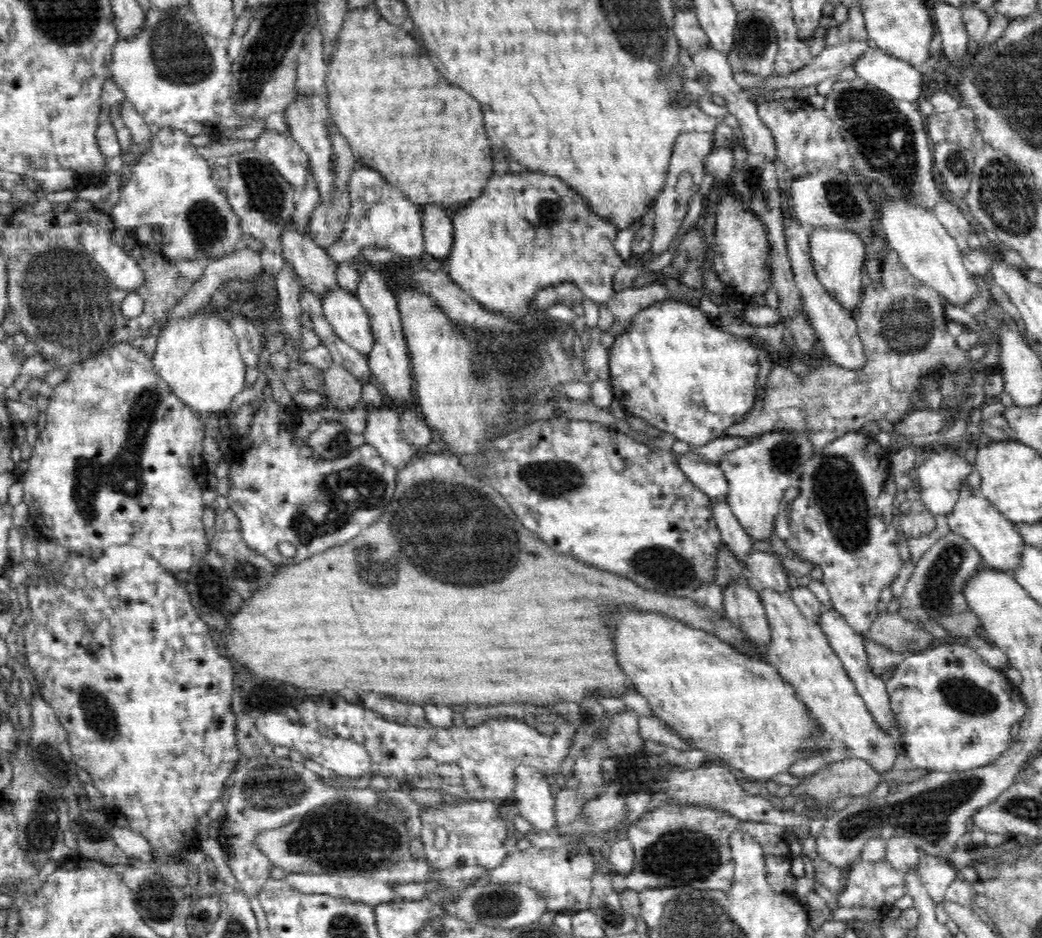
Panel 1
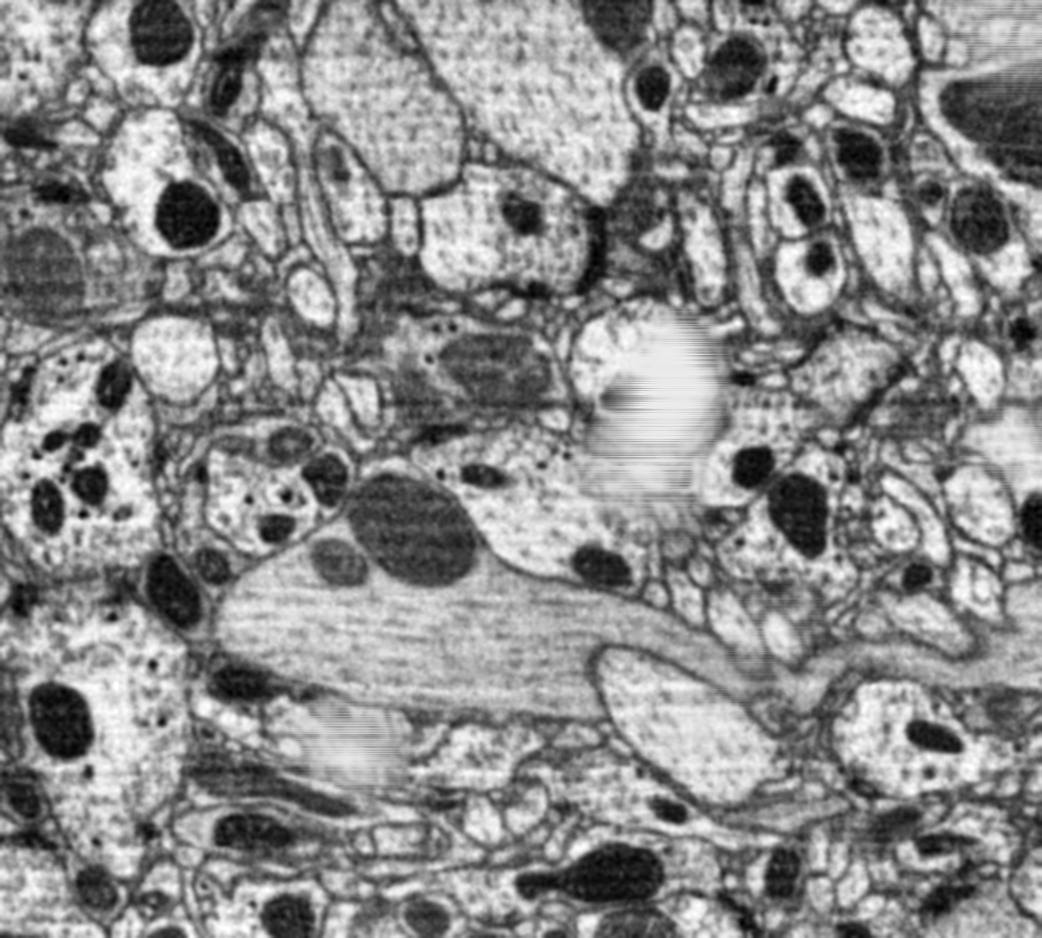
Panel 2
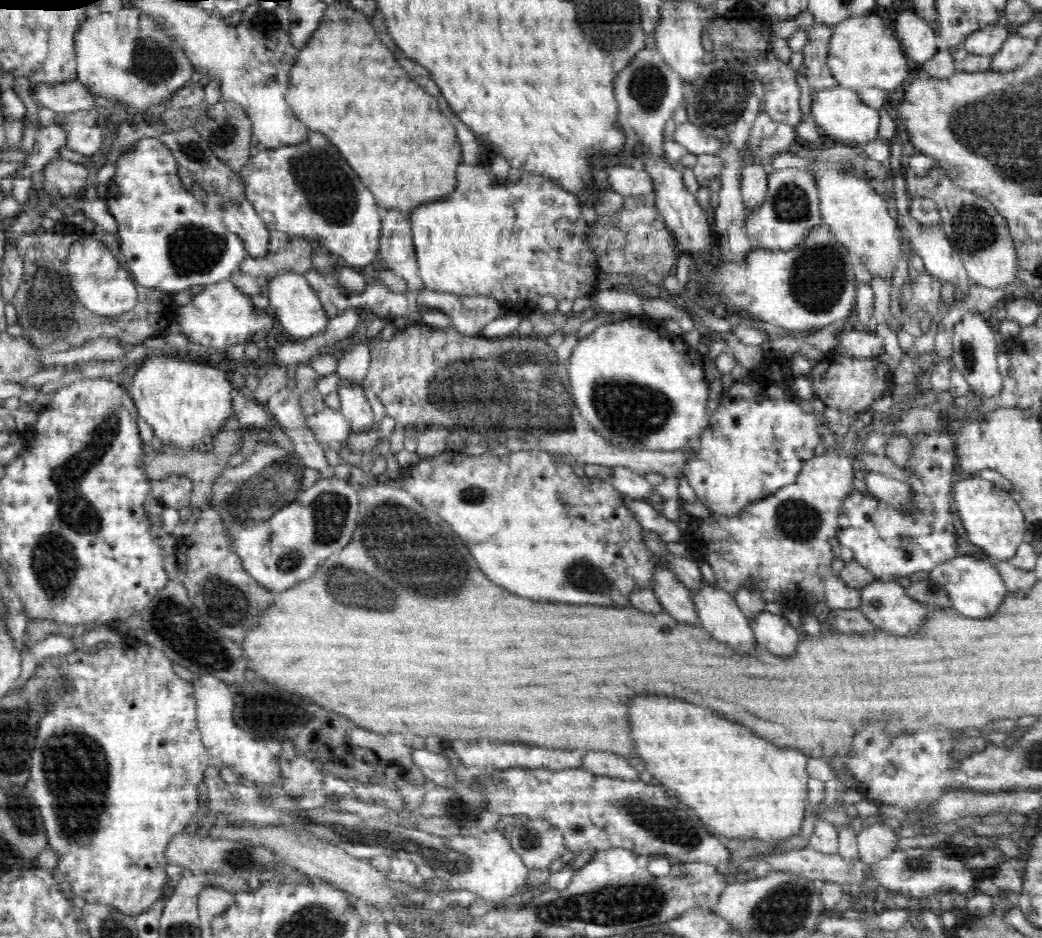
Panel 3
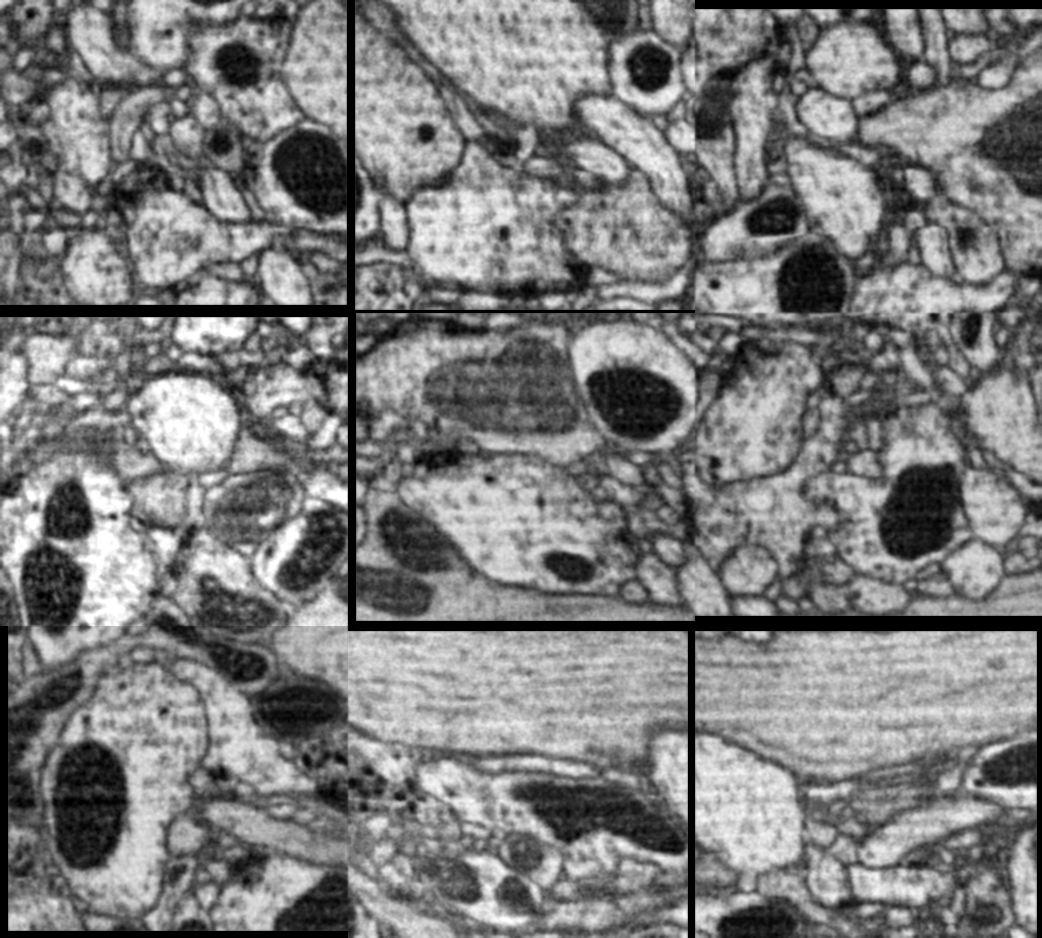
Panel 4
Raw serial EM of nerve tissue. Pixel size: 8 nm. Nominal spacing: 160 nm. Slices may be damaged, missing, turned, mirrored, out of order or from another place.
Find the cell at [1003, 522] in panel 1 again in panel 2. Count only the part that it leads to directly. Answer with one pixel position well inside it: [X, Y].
[934, 545]

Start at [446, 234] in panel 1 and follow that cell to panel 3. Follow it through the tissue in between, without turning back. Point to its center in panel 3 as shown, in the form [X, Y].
[397, 247]

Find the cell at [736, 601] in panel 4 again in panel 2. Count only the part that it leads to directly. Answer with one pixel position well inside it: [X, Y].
[783, 640]

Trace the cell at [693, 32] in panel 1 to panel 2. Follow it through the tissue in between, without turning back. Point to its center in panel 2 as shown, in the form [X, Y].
[664, 15]

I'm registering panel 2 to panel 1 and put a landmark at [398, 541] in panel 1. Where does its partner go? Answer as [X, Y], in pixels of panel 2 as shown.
[358, 534]

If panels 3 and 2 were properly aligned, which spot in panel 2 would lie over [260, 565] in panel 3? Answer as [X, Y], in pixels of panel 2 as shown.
[253, 540]

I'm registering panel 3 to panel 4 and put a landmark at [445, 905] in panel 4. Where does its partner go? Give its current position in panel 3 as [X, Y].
[452, 900]

